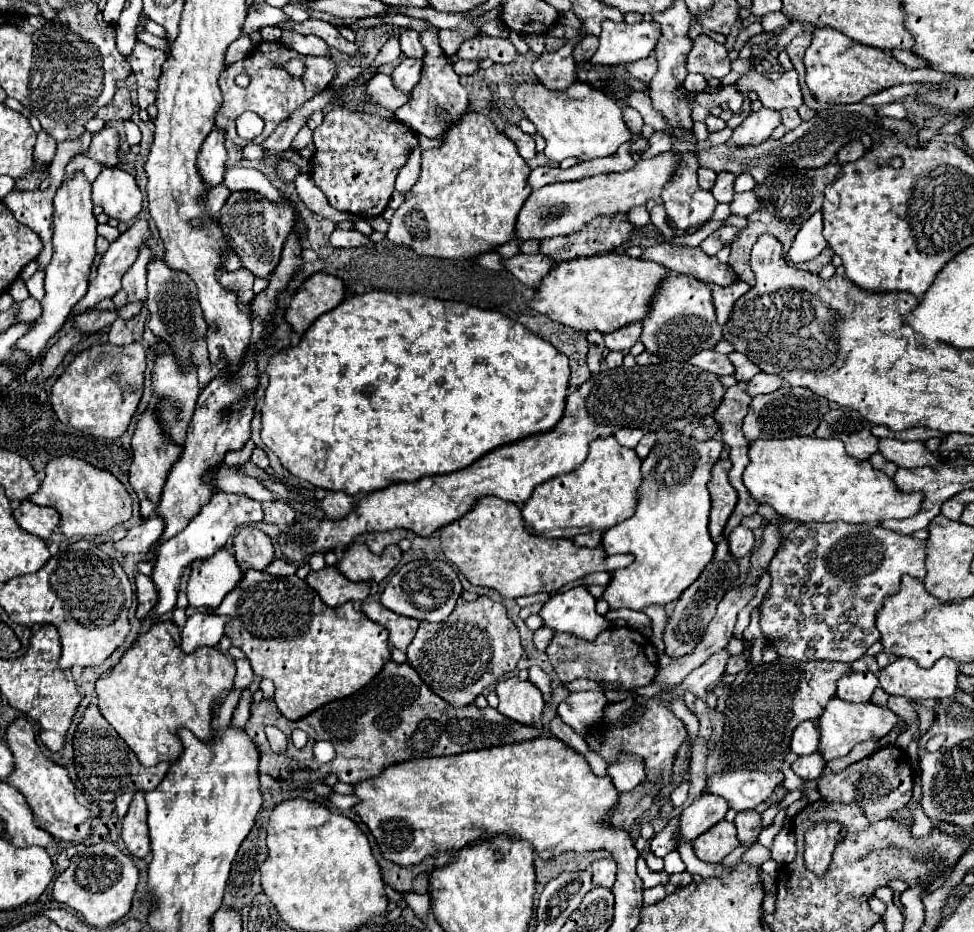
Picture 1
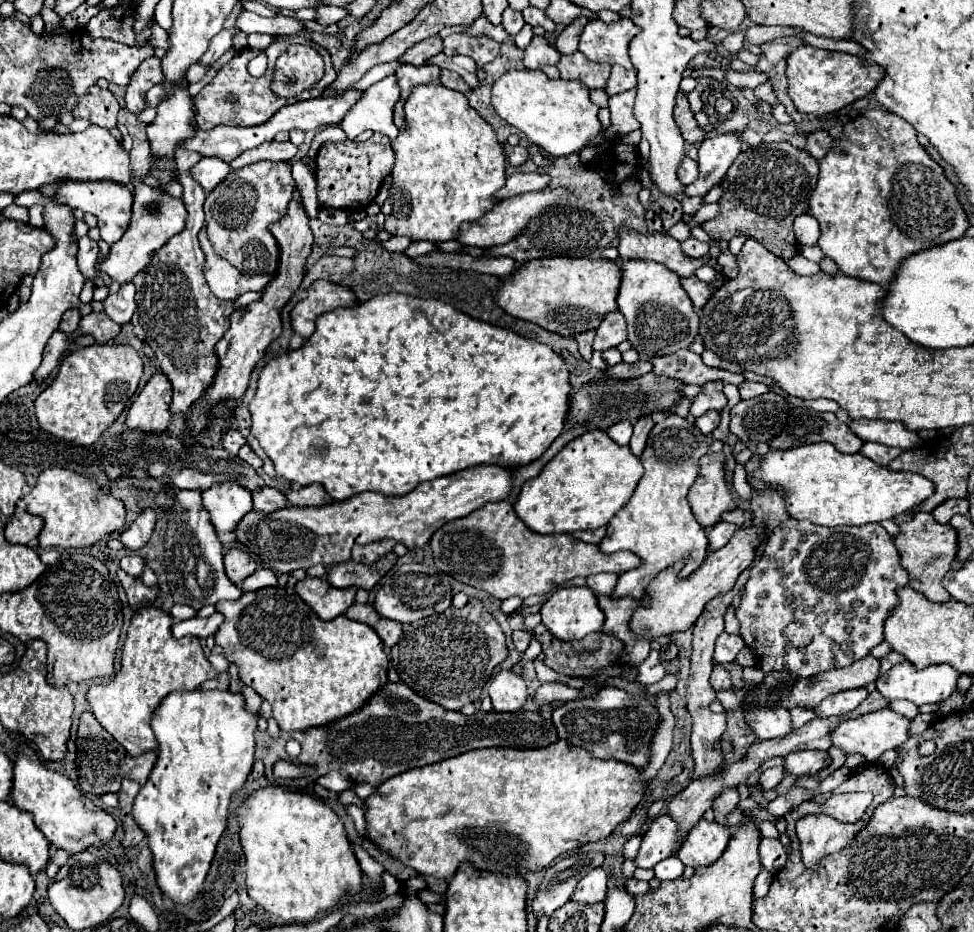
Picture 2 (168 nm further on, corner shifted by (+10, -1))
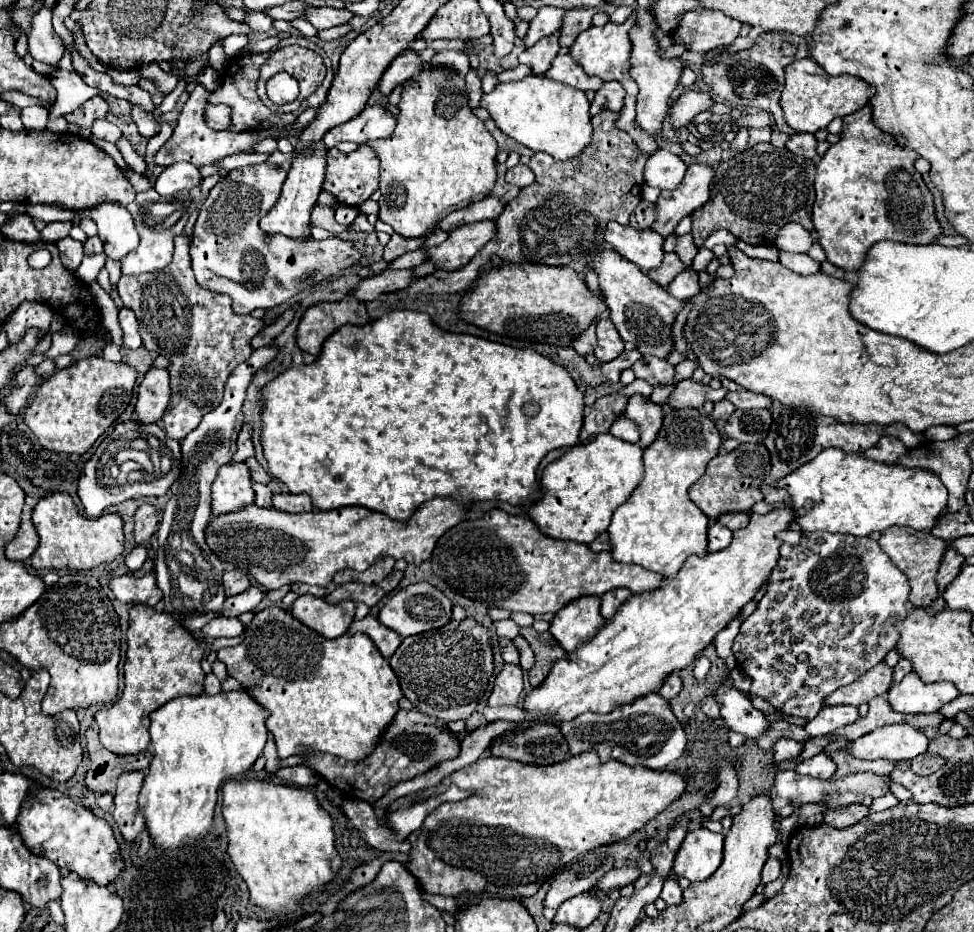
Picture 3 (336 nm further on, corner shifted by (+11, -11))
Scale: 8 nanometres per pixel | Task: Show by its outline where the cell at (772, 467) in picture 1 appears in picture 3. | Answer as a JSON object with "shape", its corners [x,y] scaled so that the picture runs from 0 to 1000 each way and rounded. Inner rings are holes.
{"shape":[[[845,482],[835,495],[822,499],[808,512],[804,512],[798,523],[804,523],[810,527],[814,535],[814,546],[818,561],[822,563],[824,570],[851,570],[851,572],[872,572],[878,576],[888,576],[894,574],[896,570],[909,570],[915,563],[931,563],[937,568],[954,570],[962,555],[968,550],[972,542],[972,525],[966,520],[966,516],[948,503],[929,503],[925,499],[907,499],[894,492],[888,492],[886,488],[868,488],[863,482]],[[835,540],[833,546],[826,553],[820,553],[820,548],[829,542]]]}

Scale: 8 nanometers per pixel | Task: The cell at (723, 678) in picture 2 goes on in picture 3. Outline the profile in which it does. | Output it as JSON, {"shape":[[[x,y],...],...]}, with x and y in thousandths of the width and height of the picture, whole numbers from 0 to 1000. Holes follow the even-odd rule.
{"shape":[[[732,746],[724,748],[724,750],[720,752],[720,763],[722,763],[726,769],[736,771],[736,769],[738,769],[738,756],[736,756],[736,750],[732,750]]]}

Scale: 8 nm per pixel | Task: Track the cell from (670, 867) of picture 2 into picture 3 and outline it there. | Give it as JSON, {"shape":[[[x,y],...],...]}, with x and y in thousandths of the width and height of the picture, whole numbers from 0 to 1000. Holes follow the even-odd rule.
{"shape":[[[685,943],[683,950],[681,950],[681,956],[679,956],[679,965],[683,965],[685,971],[695,971],[699,969],[699,952],[695,950],[695,943]]]}

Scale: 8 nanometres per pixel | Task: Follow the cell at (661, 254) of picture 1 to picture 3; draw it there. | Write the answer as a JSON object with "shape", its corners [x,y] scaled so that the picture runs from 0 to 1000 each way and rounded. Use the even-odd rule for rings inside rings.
{"shape":[[[627,237],[621,246],[621,259],[644,280],[656,284],[660,291],[679,286],[681,280],[681,254],[672,248],[656,248],[650,244]]]}

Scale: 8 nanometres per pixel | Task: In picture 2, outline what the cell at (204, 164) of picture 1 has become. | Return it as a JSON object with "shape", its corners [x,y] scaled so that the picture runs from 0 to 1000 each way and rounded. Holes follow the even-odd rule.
{"shape":[[[183,159],[180,163],[180,173],[183,183],[185,183],[185,198],[189,201],[189,220],[193,226],[191,233],[191,244],[179,252],[170,265],[166,265],[166,269],[162,269],[162,274],[158,274],[158,278],[136,299],[138,308],[140,308],[140,334],[136,338],[136,351],[138,357],[144,366],[152,368],[158,379],[160,385],[164,389],[164,396],[168,398],[168,402],[175,407],[177,415],[179,415],[179,424],[177,424],[177,432],[175,432],[175,443],[177,445],[191,445],[193,439],[211,422],[211,417],[218,413],[220,402],[224,398],[224,381],[220,377],[222,368],[228,364],[228,359],[234,355],[236,351],[236,338],[244,332],[238,323],[226,323],[224,319],[220,319],[220,314],[211,308],[211,299],[207,295],[207,282],[209,282],[209,271],[203,263],[203,248],[209,244],[209,214],[211,207],[207,205],[207,201],[203,201],[203,196],[199,196],[199,192],[195,192],[193,183],[195,179],[205,171],[205,166],[201,162],[193,162],[189,159]]]}

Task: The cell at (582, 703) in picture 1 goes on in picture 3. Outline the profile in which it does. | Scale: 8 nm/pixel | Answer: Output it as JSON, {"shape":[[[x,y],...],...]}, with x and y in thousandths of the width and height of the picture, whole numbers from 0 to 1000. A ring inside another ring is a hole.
{"shape":[[[675,744],[656,748],[648,756],[631,759],[623,767],[599,765],[590,769],[588,774],[578,774],[574,782],[580,795],[584,797],[586,810],[611,806],[619,819],[631,814],[642,821],[658,821],[658,823],[666,823],[675,827],[679,827],[689,817],[697,814],[705,799],[703,784],[697,778],[695,769],[691,767],[687,752],[683,752]]]}

